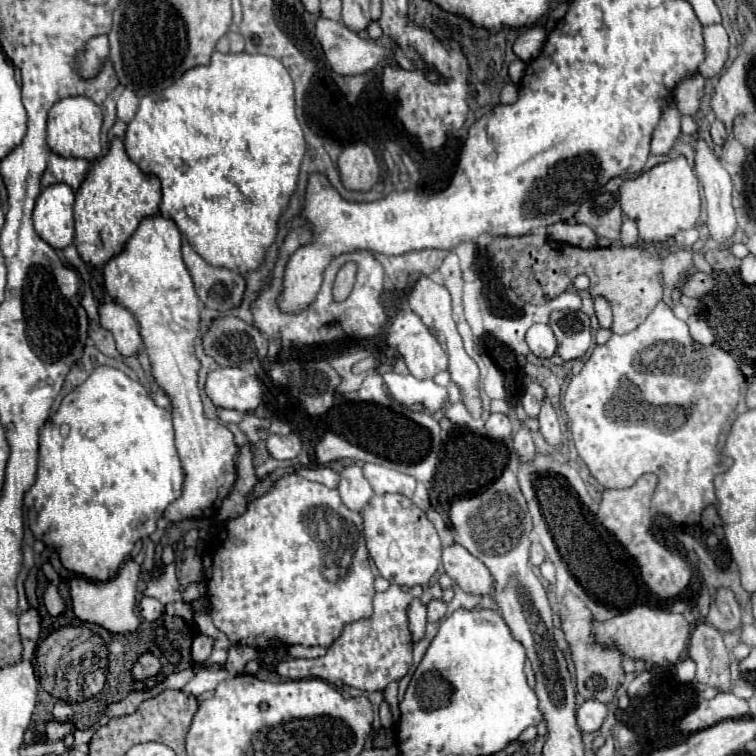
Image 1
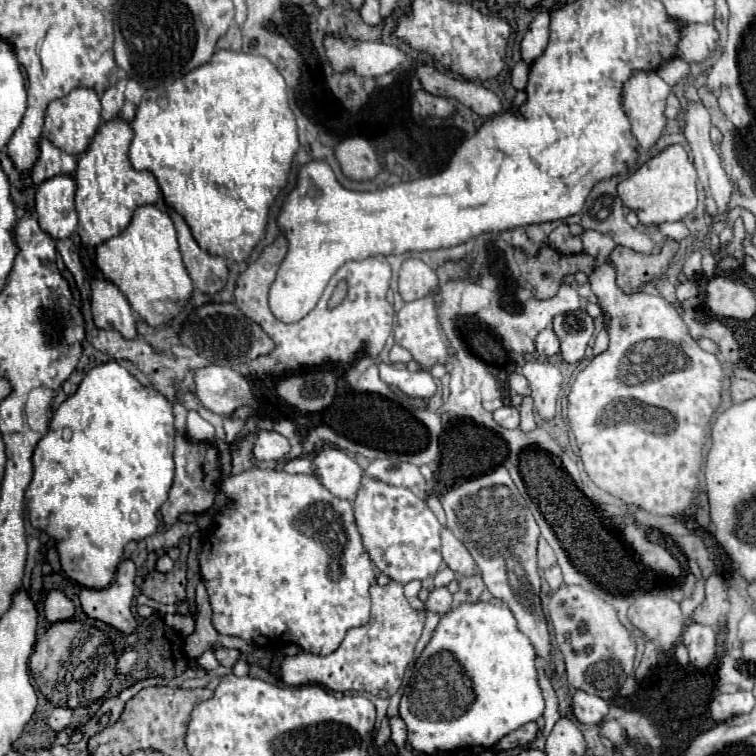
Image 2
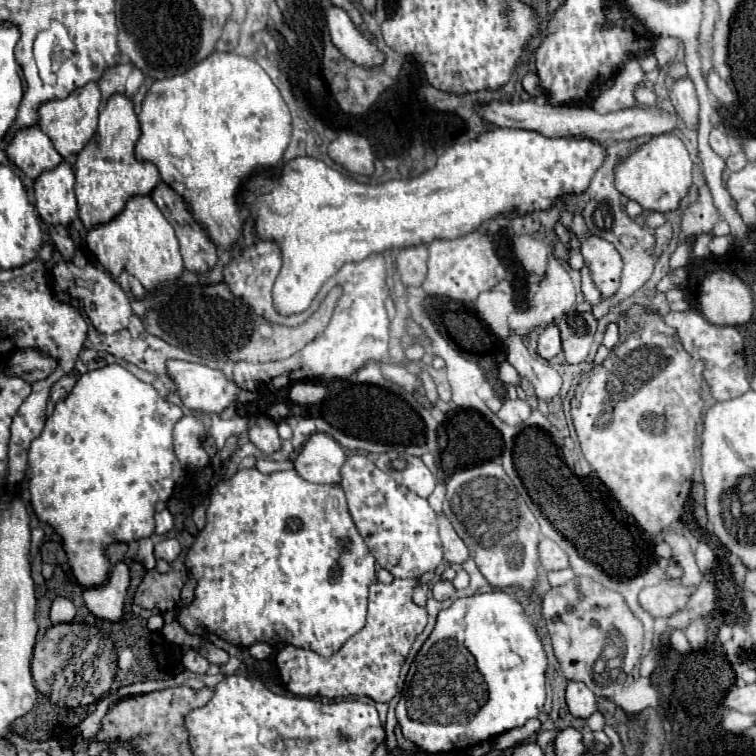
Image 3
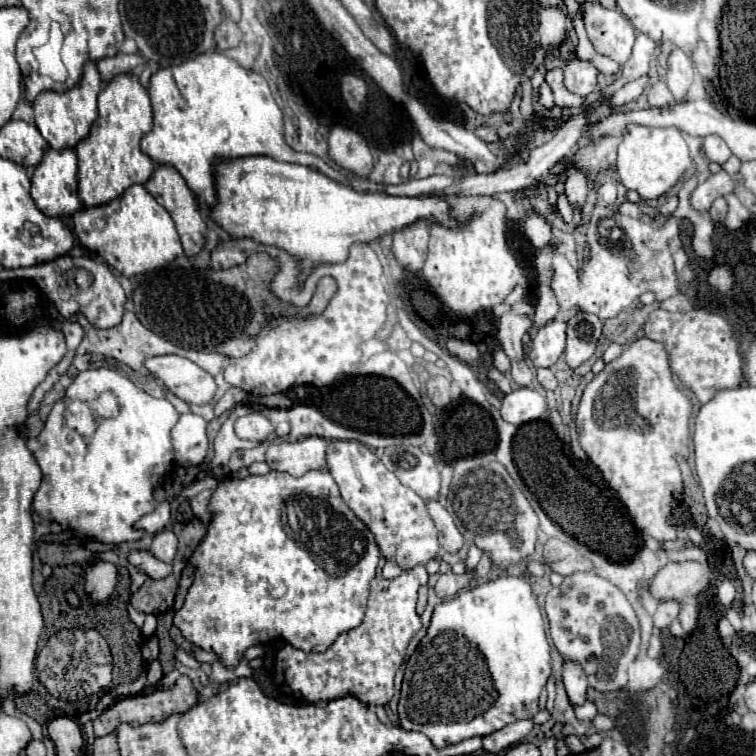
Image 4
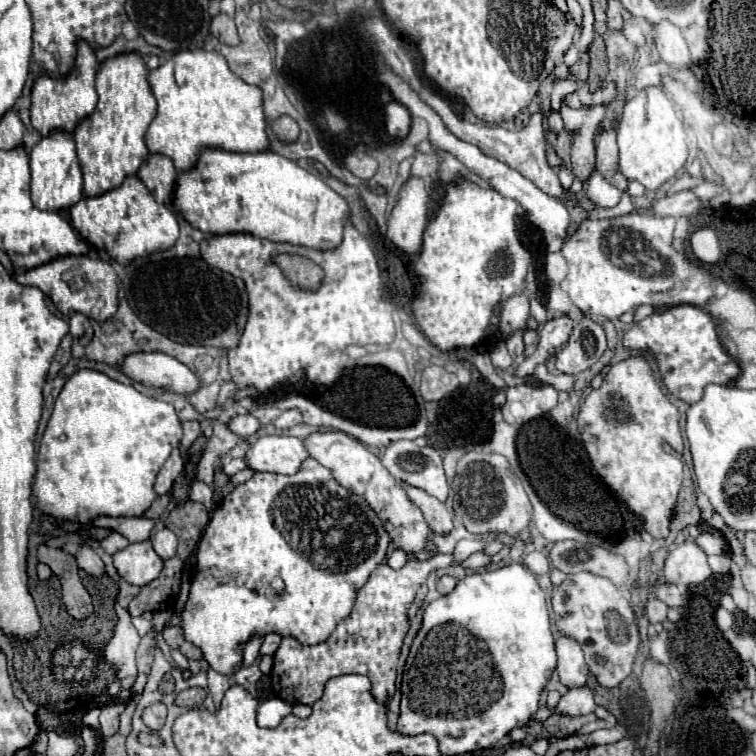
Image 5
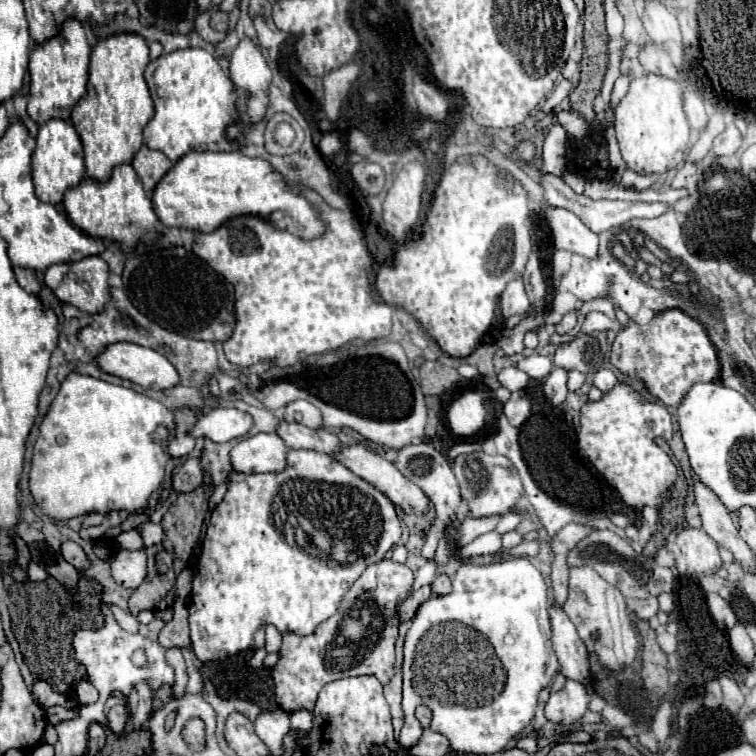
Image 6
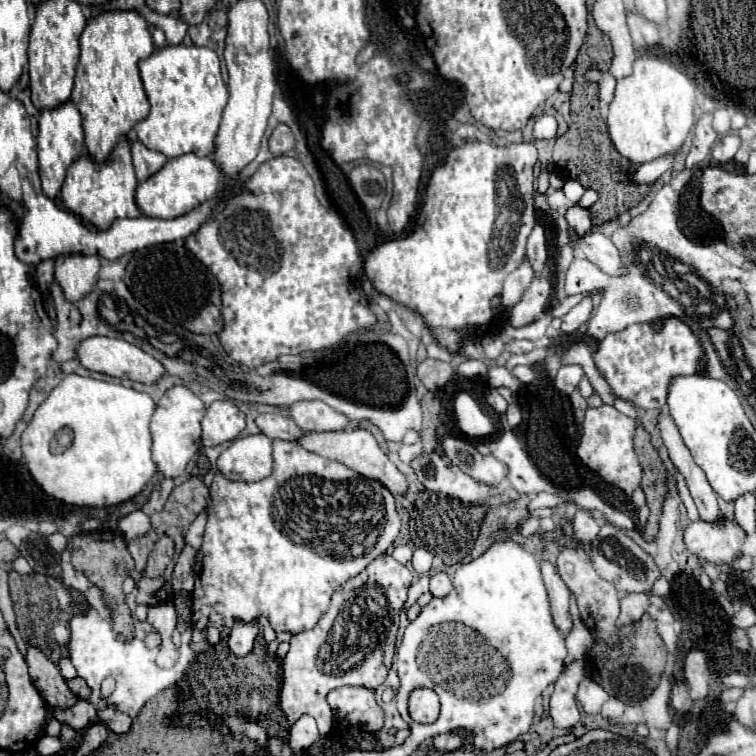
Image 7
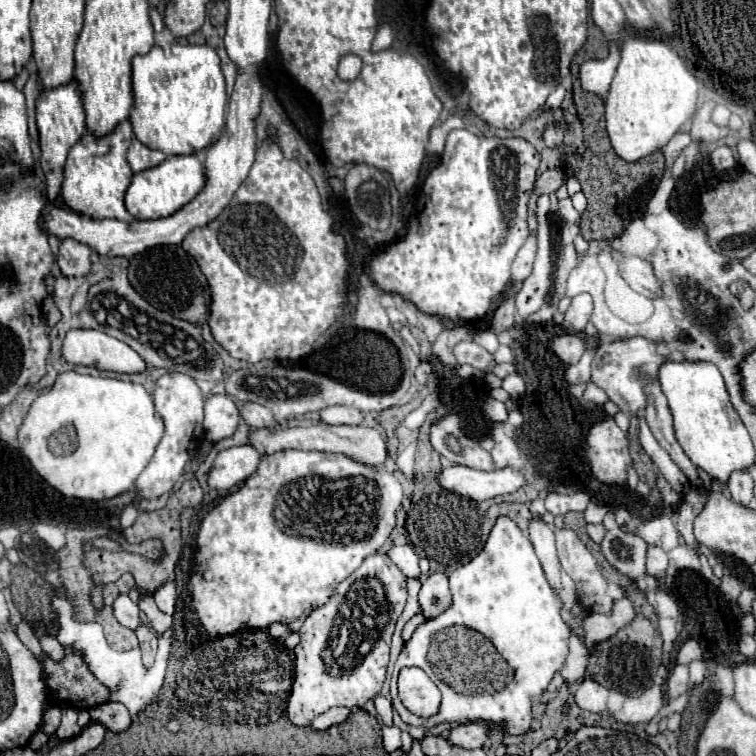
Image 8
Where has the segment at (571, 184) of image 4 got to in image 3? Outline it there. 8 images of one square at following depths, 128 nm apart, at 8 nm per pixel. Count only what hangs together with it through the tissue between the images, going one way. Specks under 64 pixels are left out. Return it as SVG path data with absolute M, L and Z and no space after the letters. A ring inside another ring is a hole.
M574 212L570 228L582 242L584 262L590 266L596 288L602 292L602 296L612 296L618 288L622 272L622 260L618 258L618 252L604 238L598 238L586 230L582 212Z

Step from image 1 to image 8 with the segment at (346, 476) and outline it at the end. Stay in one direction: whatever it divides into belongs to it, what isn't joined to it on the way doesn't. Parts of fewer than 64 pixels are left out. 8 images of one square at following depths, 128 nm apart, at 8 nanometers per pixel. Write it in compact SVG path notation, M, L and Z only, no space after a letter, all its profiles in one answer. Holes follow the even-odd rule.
M248 444L222 450L216 456L212 470L208 474L208 486L226 492L240 484L242 480L246 480L250 474L254 474L258 462L260 454Z

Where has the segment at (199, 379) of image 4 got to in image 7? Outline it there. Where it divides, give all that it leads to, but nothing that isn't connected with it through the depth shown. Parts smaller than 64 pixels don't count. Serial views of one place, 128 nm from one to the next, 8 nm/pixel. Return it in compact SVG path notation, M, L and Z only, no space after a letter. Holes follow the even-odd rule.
M90 336L76 346L76 356L78 356L80 364L88 370L102 372L102 374L108 374L108 376L114 376L114 378L136 380L136 382L142 382L142 384L154 384L164 374L164 366L156 358L152 358L150 354L142 352L138 346L134 346L126 340L120 340L120 338Z

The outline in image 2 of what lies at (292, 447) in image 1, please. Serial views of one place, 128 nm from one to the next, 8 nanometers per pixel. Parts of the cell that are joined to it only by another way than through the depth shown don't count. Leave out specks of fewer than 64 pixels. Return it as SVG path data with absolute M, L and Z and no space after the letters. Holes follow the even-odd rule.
M260 430L254 440L254 456L262 460L282 460L290 452L288 440L276 430Z

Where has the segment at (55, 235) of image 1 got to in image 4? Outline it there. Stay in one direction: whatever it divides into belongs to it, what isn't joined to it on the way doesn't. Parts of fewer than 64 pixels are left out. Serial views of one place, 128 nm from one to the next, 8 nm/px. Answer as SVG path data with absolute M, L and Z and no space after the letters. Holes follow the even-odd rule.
M46 148L40 164L34 168L32 174L32 200L36 202L38 210L46 216L70 216L76 210L80 210L80 198L78 198L78 164L76 164L76 152L72 148Z

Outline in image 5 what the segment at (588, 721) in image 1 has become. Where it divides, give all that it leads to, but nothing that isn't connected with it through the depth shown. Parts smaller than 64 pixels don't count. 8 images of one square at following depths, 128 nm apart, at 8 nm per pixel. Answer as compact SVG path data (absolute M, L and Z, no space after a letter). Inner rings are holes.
M560 634L556 640L556 654L558 654L556 670L560 674L560 682L568 688L584 686L590 672L588 672L586 660L584 660L582 646L574 638Z

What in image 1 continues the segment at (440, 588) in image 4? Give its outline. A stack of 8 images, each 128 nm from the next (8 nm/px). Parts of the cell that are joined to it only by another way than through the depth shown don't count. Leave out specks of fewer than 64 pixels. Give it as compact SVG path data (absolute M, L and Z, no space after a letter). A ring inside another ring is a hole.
M430 600L426 604L428 608L428 622L438 622L446 616L446 610L448 610L448 604L444 600Z

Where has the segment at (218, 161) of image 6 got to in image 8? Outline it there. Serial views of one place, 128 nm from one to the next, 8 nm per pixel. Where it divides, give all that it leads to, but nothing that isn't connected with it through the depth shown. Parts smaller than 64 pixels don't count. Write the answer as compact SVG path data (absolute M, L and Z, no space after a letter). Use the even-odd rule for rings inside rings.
M196 154L188 156L168 156L162 164L142 170L132 176L132 182L126 190L126 210L136 220L156 220L166 218L188 204L204 186L204 164Z

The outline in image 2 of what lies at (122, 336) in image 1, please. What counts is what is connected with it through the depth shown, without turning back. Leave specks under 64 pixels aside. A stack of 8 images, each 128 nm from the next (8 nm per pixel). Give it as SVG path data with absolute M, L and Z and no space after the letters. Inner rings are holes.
M92 280L92 318L102 330L118 330L124 338L136 336L136 314L126 296L108 280Z

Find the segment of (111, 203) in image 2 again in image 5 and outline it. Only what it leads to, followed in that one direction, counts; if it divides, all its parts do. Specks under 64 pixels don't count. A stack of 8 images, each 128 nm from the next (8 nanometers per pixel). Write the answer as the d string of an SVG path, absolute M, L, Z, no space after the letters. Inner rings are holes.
M136 50L120 52L98 64L96 92L98 92L98 104L96 104L94 112L90 116L86 116L72 134L74 142L76 142L82 174L84 174L84 194L86 196L104 194L104 192L120 186L122 178L136 174L138 166L146 160L146 154L148 154L148 148L144 144L144 132L148 130L148 124L152 122L152 118L156 114L156 98L148 84L148 68L146 68L144 56Z

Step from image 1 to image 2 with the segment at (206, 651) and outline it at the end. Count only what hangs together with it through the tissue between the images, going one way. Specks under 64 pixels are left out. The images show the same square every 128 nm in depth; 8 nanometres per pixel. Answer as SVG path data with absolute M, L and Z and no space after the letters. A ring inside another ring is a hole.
M202 582L196 586L196 608L198 608L196 630L184 642L184 652L188 658L198 658L202 652L206 652L214 646L236 648L244 660L254 652L254 646L250 642L246 642L242 638L234 638L234 636L222 636L212 628L212 622L210 622L212 610L210 610L208 594L206 594L206 588Z

